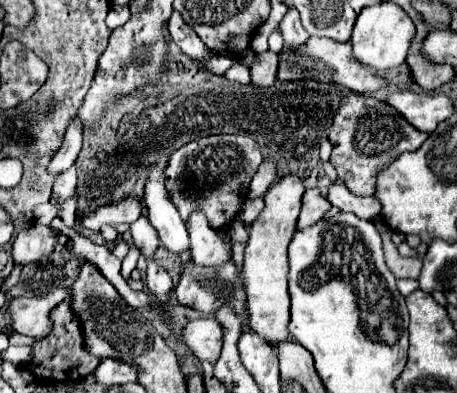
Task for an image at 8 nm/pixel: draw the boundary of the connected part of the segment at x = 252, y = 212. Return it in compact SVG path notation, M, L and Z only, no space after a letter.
M255 198L255 200L245 200L245 204L243 204L243 210L241 210L241 218L243 218L243 222L245 222L245 226L251 226L253 224L253 220L261 214L261 210L263 210L263 198Z

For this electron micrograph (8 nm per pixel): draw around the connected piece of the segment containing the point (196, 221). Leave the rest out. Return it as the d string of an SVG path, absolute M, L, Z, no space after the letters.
M201 210L191 212L187 218L187 232L191 238L193 262L201 266L217 266L231 258L231 244L223 244L209 226L207 216Z

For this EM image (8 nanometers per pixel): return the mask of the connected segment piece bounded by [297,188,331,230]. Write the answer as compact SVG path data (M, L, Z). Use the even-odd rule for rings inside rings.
M317 188L305 190L303 208L301 208L301 214L299 214L299 220L297 220L297 230L303 230L303 228L317 224L329 208L331 208L329 200L323 198Z

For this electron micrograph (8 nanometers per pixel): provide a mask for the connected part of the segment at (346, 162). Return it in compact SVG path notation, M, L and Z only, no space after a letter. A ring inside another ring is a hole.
M349 94L341 100L341 106L331 124L329 132L329 142L333 144L331 164L335 166L339 178L345 182L351 194L371 196L375 192L377 174L385 170L403 152L417 150L427 138L429 134L411 128L411 124L407 124L403 116L399 116L399 112L387 108L385 102Z

